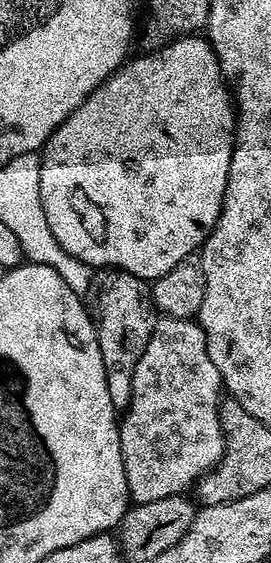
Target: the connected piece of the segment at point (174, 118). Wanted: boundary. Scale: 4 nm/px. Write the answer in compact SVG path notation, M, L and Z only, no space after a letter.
M184 36L173 40L151 52L141 53L141 58L133 57L115 70L100 87L73 114L64 121L42 147L40 154L42 208L54 240L78 260L93 268L125 270L145 280L155 280L166 276L170 268L189 261L204 245L212 229L218 224L222 204L226 196L226 184L230 176L230 160L236 147L236 107L232 91L224 81L224 73L216 59L212 45L204 36Z

